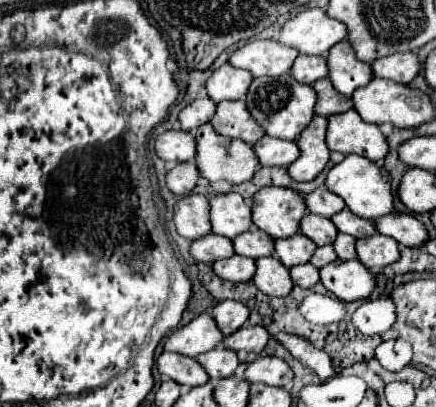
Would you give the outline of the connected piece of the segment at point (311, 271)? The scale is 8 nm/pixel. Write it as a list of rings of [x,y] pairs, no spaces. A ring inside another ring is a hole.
[[[304,263],[304,265],[296,265],[290,269],[290,277],[292,277],[292,283],[294,285],[300,285],[304,289],[310,289],[314,287],[318,281],[320,281],[320,275],[318,275],[318,269],[310,263]]]

